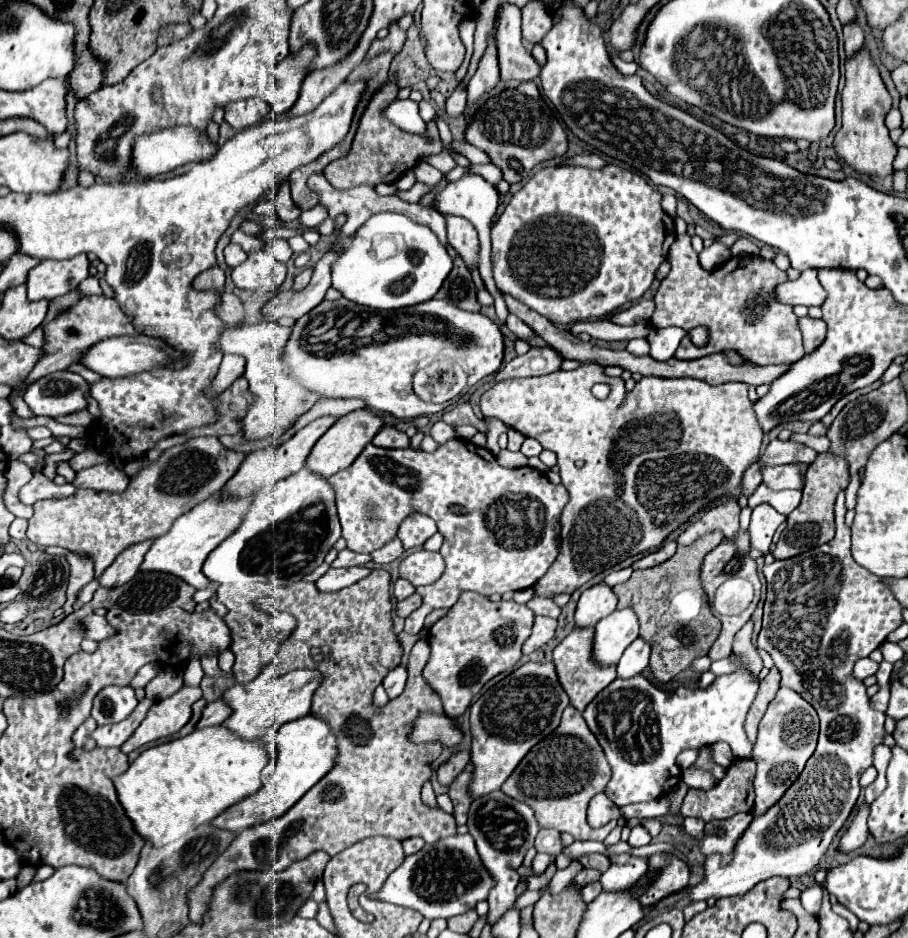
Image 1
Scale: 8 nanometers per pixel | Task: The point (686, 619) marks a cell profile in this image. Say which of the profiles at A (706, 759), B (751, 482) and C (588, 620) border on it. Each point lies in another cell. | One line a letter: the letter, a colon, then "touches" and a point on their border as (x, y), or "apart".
A: apart
B: apart
C: touches (616, 597)

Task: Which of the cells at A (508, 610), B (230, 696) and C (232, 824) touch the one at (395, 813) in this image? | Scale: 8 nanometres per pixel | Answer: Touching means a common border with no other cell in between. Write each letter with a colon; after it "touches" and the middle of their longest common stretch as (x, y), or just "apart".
A: touches (426, 681)
B: touches (307, 669)
C: touches (312, 785)

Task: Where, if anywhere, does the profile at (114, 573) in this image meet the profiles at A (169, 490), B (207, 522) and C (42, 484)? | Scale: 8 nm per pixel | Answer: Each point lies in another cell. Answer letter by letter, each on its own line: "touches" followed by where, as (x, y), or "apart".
A: touches (121, 553)
B: touches (143, 556)
C: apart

